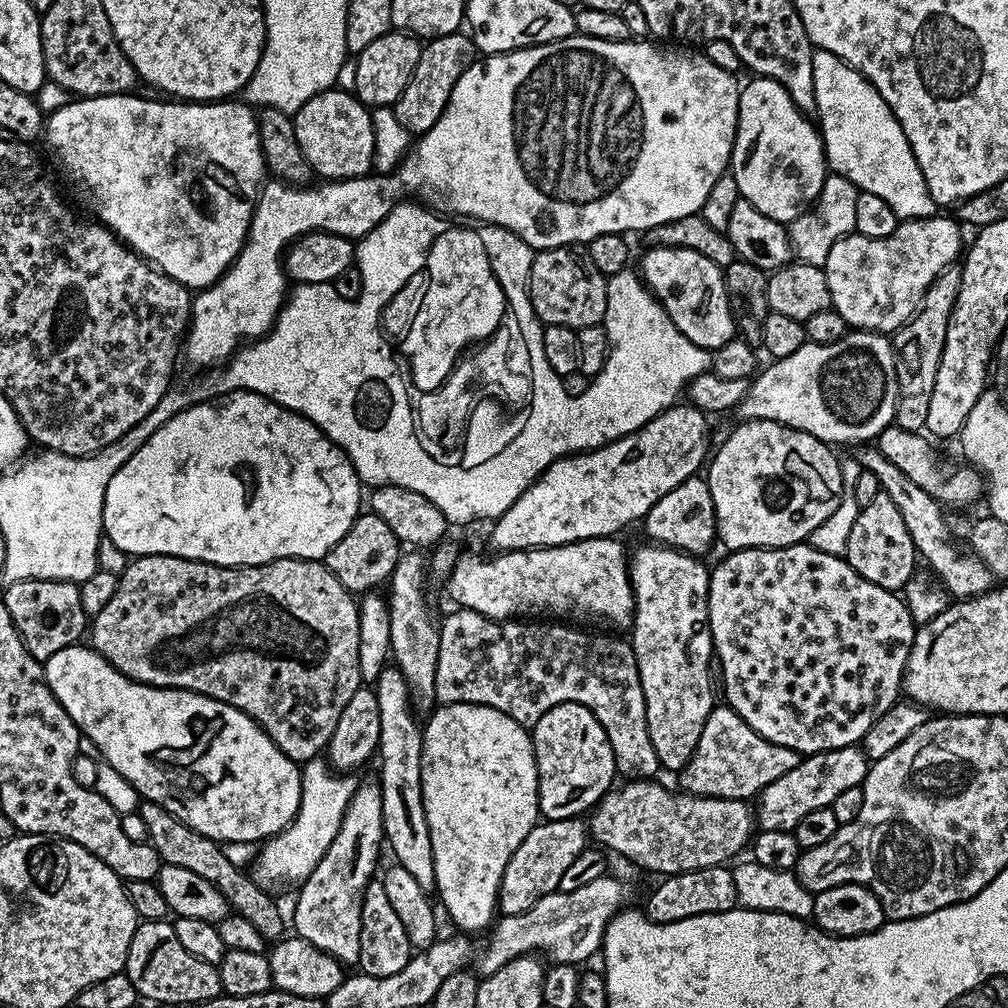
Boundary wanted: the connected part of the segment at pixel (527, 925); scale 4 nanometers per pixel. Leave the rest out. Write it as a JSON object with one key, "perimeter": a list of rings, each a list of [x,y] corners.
{"perimeter":[[[612,875],[594,878],[594,882],[581,886],[579,890],[557,890],[546,894],[538,898],[538,902],[534,902],[526,914],[500,916],[491,925],[487,933],[488,941],[480,952],[481,973],[484,976],[494,974],[494,970],[502,970],[506,962],[519,956],[543,954],[549,961],[558,964],[580,966],[595,952],[597,955],[601,951],[609,922],[631,901],[628,899],[632,896],[631,886]]]}

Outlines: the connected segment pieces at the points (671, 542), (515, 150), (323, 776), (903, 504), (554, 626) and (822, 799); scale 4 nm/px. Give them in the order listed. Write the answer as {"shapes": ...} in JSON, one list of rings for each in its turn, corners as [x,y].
{"shapes":[[[[695,475],[686,482],[674,486],[649,510],[642,521],[642,527],[648,531],[647,539],[670,548],[679,548],[682,552],[704,554],[708,547],[717,543],[716,515],[714,498],[710,498],[710,486],[707,479]]],[[[574,35],[567,36],[561,40],[555,40],[549,44],[535,44],[532,48],[519,48],[513,52],[498,52],[495,54],[485,55],[483,58],[477,58],[473,60],[472,64],[468,69],[462,74],[462,78],[458,78],[458,86],[454,86],[454,94],[450,94],[450,102],[446,106],[446,110],[442,110],[442,118],[438,118],[438,122],[434,122],[434,126],[429,130],[429,132],[423,133],[419,137],[420,140],[415,141],[414,150],[409,151],[405,155],[404,159],[396,165],[395,169],[387,174],[369,174],[367,176],[359,176],[353,180],[334,180],[331,182],[321,183],[321,188],[312,188],[313,186],[297,186],[294,184],[286,184],[283,180],[278,180],[275,178],[269,179],[267,183],[263,185],[260,189],[260,195],[256,197],[256,209],[252,215],[252,221],[250,222],[250,230],[248,231],[248,239],[244,241],[242,250],[236,255],[236,260],[227,270],[224,271],[223,276],[220,279],[215,280],[209,288],[199,289],[192,297],[192,318],[188,321],[188,331],[182,341],[182,356],[186,361],[189,360],[196,368],[202,368],[200,370],[215,369],[217,366],[223,365],[225,362],[229,361],[236,352],[238,348],[241,347],[245,342],[253,342],[261,337],[268,335],[272,329],[272,325],[276,321],[276,317],[280,314],[281,308],[284,307],[286,301],[286,293],[290,288],[290,281],[284,270],[284,257],[289,249],[289,247],[296,243],[300,237],[305,236],[308,232],[329,232],[330,234],[338,234],[339,236],[347,236],[349,238],[359,238],[366,235],[370,230],[374,230],[374,226],[378,226],[382,221],[390,214],[390,210],[396,207],[397,203],[403,201],[405,198],[416,198],[416,195],[420,195],[421,201],[427,202],[429,205],[432,204],[444,204],[448,200],[448,204],[457,212],[460,216],[477,216],[478,219],[484,220],[485,225],[495,226],[498,228],[506,228],[509,232],[513,232],[518,238],[522,238],[525,242],[531,246],[533,250],[543,250],[546,248],[567,248],[569,246],[576,246],[576,244],[581,240],[581,242],[587,242],[598,238],[598,234],[610,234],[611,232],[618,232],[621,234],[629,234],[628,232],[637,232],[637,234],[643,233],[649,228],[658,226],[659,224],[665,224],[671,220],[677,220],[678,218],[686,218],[687,216],[694,216],[699,213],[702,202],[706,202],[706,194],[710,194],[710,186],[714,186],[714,182],[719,178],[719,176],[725,175],[729,171],[730,161],[732,159],[732,147],[734,146],[734,138],[736,137],[736,123],[738,122],[738,102],[740,101],[740,90],[742,87],[741,81],[736,81],[737,77],[731,72],[722,70],[718,66],[714,66],[714,62],[710,62],[710,58],[704,55],[703,51],[693,50],[688,46],[661,46],[659,43],[651,42],[652,44],[644,44],[648,42],[641,42],[636,38],[629,38],[626,40],[619,40],[618,42],[610,42],[609,40],[603,40],[602,38],[590,38],[589,36]]],[[[327,759],[307,761],[300,774],[300,805],[296,817],[271,840],[263,841],[261,848],[264,849],[256,856],[255,879],[264,886],[271,885],[271,880],[293,886],[304,881],[314,870],[314,866],[322,862],[322,854],[326,854],[330,842],[334,842],[334,834],[338,834],[338,826],[357,783],[355,775],[333,774]]],[[[860,446],[855,449],[854,457],[863,471],[874,474],[878,478],[880,490],[888,495],[898,506],[898,514],[902,514],[902,522],[906,522],[906,530],[914,542],[919,559],[924,560],[936,571],[944,592],[952,598],[971,598],[990,592],[994,587],[994,577],[990,570],[967,547],[956,545],[952,532],[948,529],[948,520],[944,517],[945,509],[941,503],[922,490],[906,474],[898,470],[898,466],[887,460],[875,446]]],[[[457,607],[455,611],[439,621],[436,699],[440,704],[490,706],[525,726],[535,724],[546,710],[559,704],[581,704],[594,714],[594,718],[598,718],[602,730],[606,730],[606,738],[614,750],[617,773],[624,776],[625,781],[647,780],[661,771],[658,754],[654,754],[654,742],[650,742],[650,730],[646,726],[646,702],[642,682],[638,678],[638,662],[627,639],[619,640],[616,634],[591,636],[588,630],[564,622],[532,623],[513,618],[501,623],[469,608]]],[[[860,746],[826,750],[815,752],[813,756],[804,756],[800,764],[794,766],[794,770],[782,774],[782,778],[774,778],[770,786],[758,793],[758,799],[754,804],[754,820],[759,831],[792,832],[798,826],[798,822],[802,822],[803,816],[810,814],[810,810],[830,808],[838,794],[861,787],[868,777],[869,767],[870,761]]]]}

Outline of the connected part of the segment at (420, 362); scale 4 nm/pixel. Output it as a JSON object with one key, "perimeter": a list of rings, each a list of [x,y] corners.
{"perimeter":[[[474,227],[456,228],[451,232],[452,229],[447,234],[434,238],[430,246],[426,265],[428,285],[424,288],[424,297],[421,298],[420,305],[408,324],[408,333],[404,336],[404,356],[408,359],[406,372],[410,377],[411,387],[420,394],[438,390],[446,382],[457,361],[465,355],[464,348],[471,349],[476,344],[475,340],[488,340],[498,332],[504,316],[506,320],[504,291],[492,269],[492,260],[482,246],[479,231]]]}

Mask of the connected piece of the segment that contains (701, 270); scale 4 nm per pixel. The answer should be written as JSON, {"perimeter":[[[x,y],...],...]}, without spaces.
{"perimeter":[[[649,247],[640,260],[639,275],[649,292],[660,301],[666,314],[700,348],[715,350],[726,346],[737,335],[736,323],[726,298],[724,274],[710,258],[694,254],[694,250]]]}

